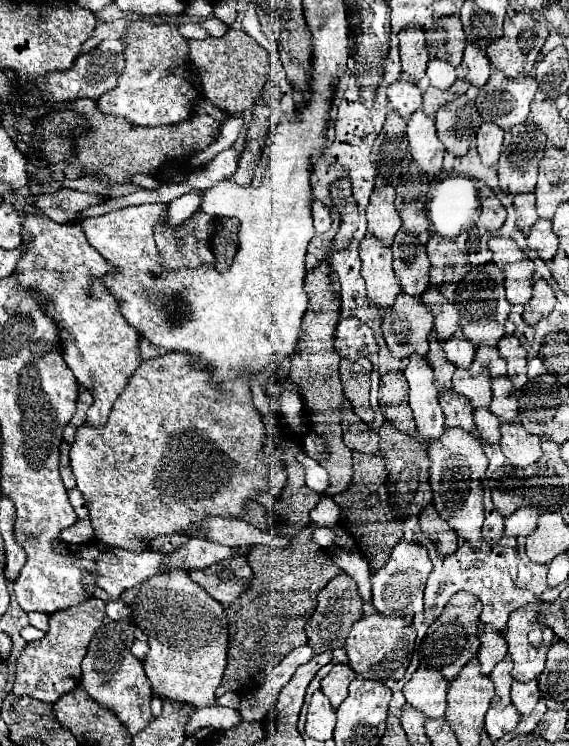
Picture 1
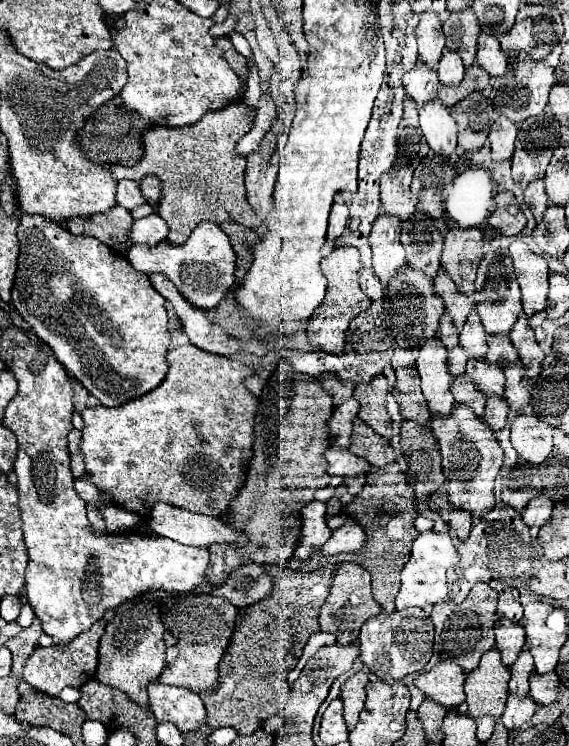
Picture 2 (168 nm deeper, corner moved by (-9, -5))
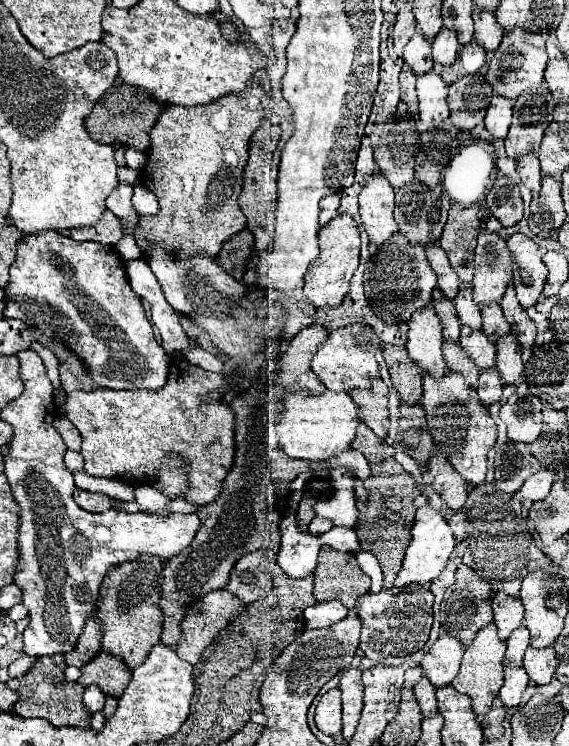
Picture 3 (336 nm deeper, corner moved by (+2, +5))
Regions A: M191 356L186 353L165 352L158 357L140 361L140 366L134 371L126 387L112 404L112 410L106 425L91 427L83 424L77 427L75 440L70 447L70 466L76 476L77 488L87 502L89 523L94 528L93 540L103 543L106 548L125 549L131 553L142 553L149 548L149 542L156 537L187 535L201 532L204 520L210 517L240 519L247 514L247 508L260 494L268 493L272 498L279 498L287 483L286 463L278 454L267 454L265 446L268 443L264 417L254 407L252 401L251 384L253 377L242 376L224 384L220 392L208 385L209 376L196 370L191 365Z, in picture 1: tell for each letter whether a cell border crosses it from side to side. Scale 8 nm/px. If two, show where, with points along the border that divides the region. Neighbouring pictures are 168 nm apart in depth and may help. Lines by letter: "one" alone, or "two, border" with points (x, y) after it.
A: one

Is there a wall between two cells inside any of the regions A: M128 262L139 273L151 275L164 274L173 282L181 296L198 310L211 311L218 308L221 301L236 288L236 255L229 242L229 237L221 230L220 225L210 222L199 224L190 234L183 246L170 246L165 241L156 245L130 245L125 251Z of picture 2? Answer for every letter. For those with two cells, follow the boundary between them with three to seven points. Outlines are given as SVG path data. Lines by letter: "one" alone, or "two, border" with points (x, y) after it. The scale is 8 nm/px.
A: one

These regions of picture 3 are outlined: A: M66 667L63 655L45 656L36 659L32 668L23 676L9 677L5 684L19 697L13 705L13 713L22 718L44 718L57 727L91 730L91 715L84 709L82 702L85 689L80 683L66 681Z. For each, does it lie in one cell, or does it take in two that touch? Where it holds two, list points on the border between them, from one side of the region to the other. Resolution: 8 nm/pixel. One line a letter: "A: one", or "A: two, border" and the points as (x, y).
A: one

